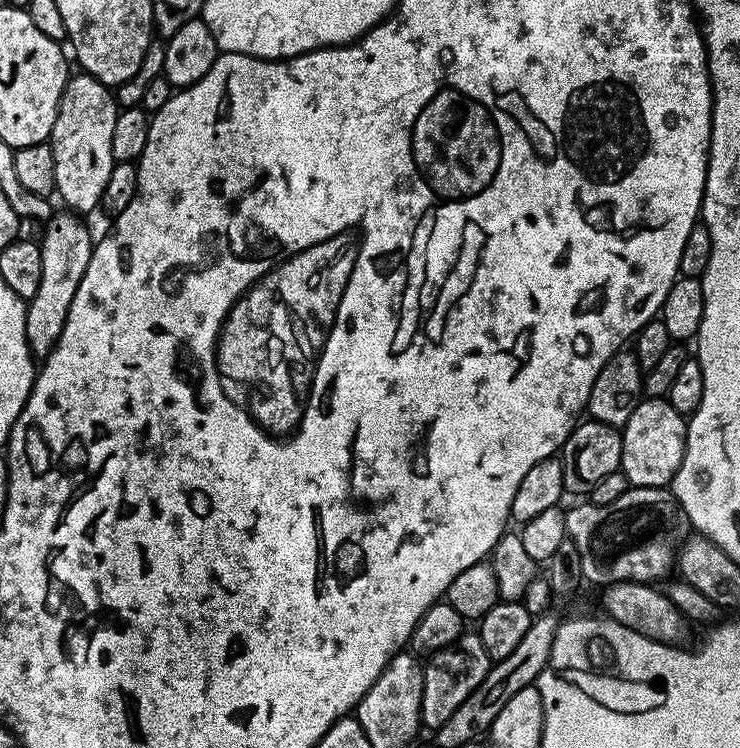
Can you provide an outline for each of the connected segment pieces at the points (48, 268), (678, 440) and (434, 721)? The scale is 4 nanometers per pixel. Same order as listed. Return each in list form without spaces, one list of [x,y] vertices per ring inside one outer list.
[[[71,210],[57,211],[52,219],[43,225],[44,237],[39,237],[42,254],[42,282],[38,286],[38,294],[27,301],[26,338],[33,357],[49,356],[62,334],[62,326],[66,326],[66,314],[70,314],[70,302],[74,302],[74,293],[78,290],[78,282],[82,282],[82,274],[86,274],[86,266],[90,266],[90,254],[94,247],[94,236],[88,233],[81,217]]]
[[[644,398],[622,429],[620,471],[634,488],[668,488],[686,450],[687,419],[667,398]]]
[[[465,630],[450,646],[431,653],[424,664],[424,681],[422,682],[422,710],[420,723],[425,729],[435,730],[447,722],[450,714],[478,690],[478,686],[486,678],[490,661],[486,654],[486,646],[482,646],[479,631]]]

